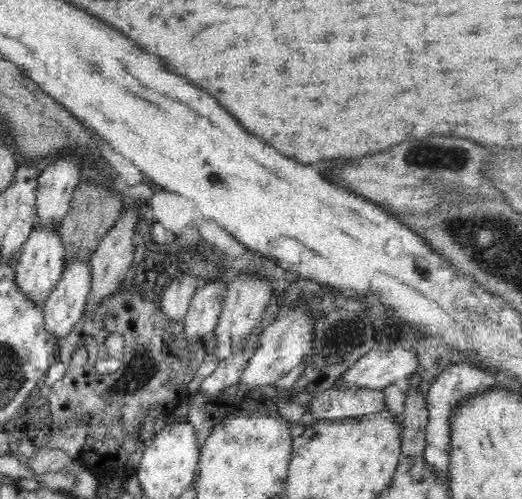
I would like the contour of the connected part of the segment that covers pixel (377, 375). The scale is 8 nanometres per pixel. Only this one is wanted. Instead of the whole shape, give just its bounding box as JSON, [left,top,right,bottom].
[340,345,420,389]

